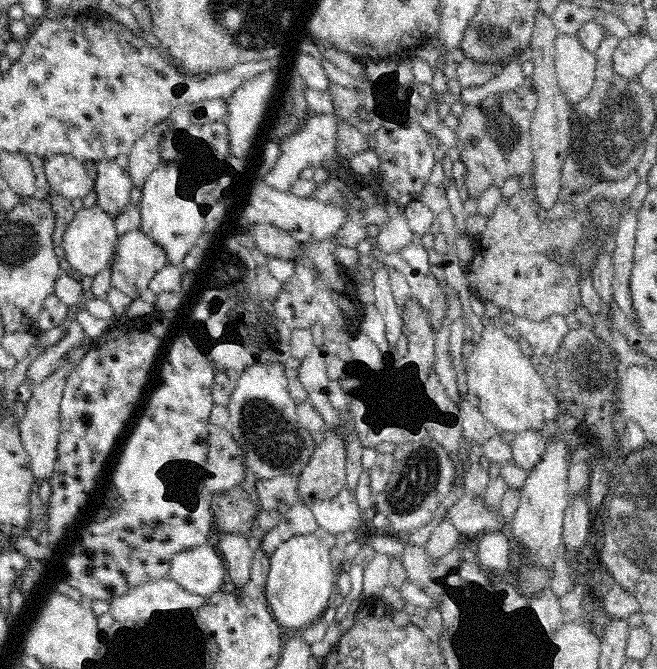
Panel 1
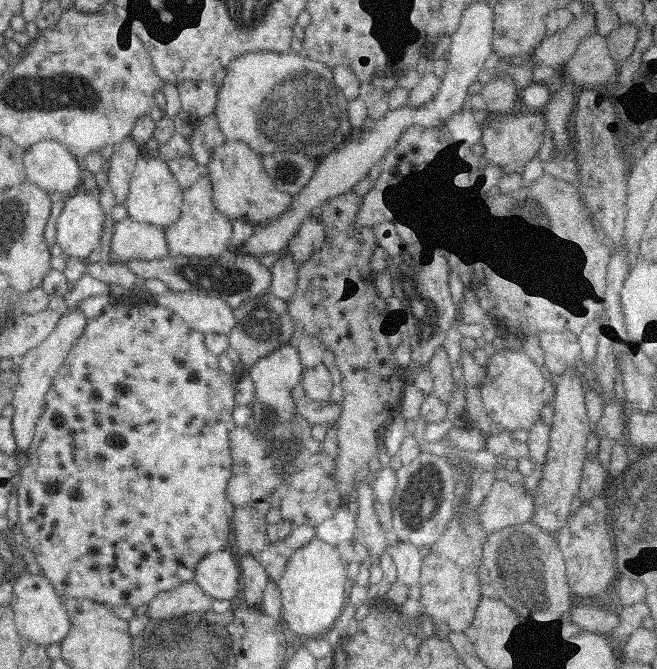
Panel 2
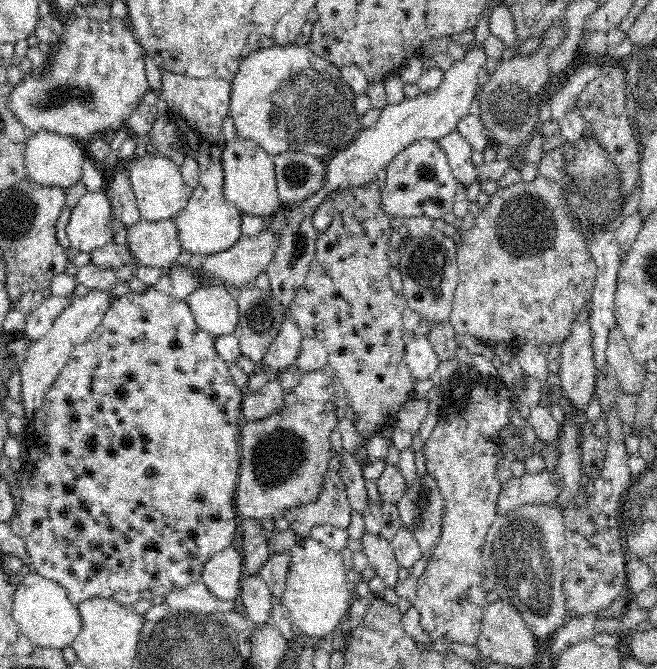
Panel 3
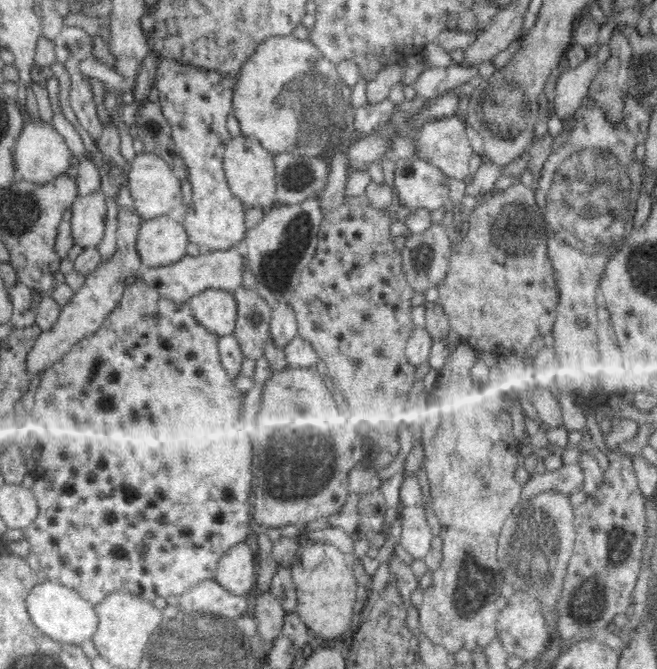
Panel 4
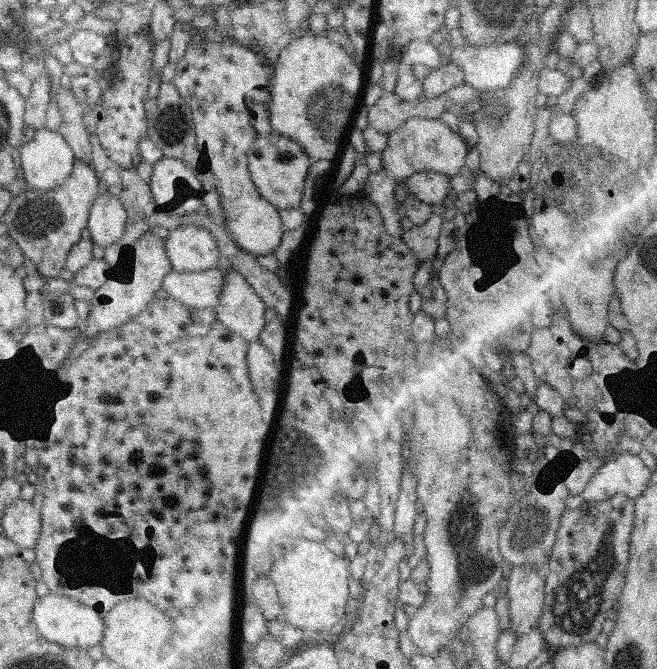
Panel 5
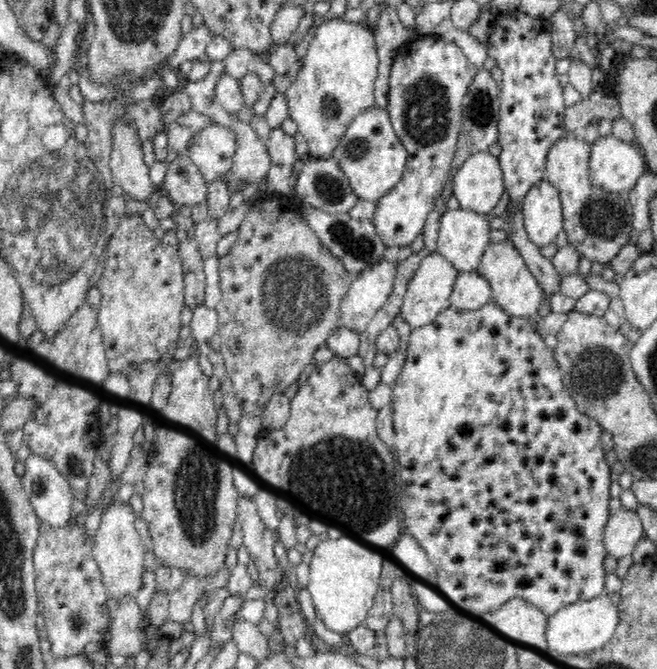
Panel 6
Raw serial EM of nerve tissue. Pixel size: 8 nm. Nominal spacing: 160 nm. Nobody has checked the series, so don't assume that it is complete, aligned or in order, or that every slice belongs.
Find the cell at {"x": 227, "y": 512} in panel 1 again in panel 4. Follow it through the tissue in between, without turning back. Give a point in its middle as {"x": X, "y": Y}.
{"x": 267, "y": 567}

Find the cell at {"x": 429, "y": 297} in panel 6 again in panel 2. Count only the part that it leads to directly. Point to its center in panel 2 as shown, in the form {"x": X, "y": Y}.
{"x": 212, "y": 316}

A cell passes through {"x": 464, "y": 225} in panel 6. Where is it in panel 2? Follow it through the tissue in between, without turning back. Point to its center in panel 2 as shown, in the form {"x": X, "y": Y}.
{"x": 132, "y": 241}

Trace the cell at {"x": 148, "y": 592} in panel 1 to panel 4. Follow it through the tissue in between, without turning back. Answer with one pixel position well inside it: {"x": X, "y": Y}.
{"x": 209, "y": 596}

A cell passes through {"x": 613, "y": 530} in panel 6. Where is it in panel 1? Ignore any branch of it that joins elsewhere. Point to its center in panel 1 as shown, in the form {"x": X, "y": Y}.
{"x": 10, "y": 484}

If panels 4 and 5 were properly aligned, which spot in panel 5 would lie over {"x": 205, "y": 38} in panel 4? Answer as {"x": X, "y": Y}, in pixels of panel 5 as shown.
{"x": 217, "y": 43}

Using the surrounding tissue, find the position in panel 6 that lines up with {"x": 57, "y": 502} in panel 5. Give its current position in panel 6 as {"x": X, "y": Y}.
{"x": 596, "y": 504}

